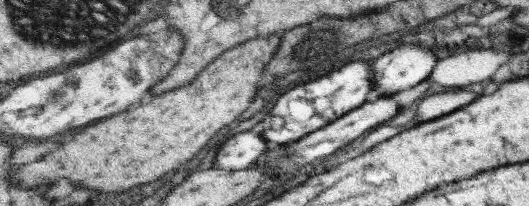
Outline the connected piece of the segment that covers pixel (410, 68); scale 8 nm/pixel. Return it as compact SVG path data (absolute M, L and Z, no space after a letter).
M411 43L382 52L371 61L374 79L372 98L391 98L399 91L415 87L428 77L436 60L436 55L428 47L417 47Z

